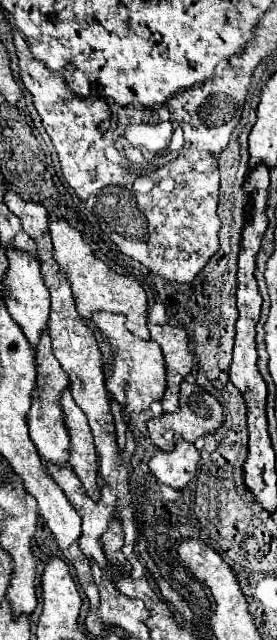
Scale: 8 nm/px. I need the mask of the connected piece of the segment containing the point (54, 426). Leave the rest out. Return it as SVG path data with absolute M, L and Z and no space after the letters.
M43 331L43 335L39 337L39 343L35 347L35 365L37 365L37 385L33 389L31 409L27 413L29 435L33 443L37 445L41 459L51 461L55 465L69 465L67 463L67 427L63 427L63 415L59 407L59 395L63 393L63 389L69 387L69 379L67 379L67 373L61 369L59 361L53 357L49 331Z

